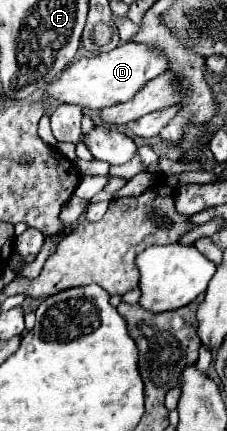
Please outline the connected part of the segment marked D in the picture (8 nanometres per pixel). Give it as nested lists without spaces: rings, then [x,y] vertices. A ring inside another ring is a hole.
[[[119,44],[111,52],[103,52],[89,58],[75,60],[61,76],[47,86],[47,100],[59,104],[77,104],[83,110],[101,110],[105,106],[113,106],[129,100],[137,94],[143,84],[167,70],[167,60],[149,46],[143,44]]]

